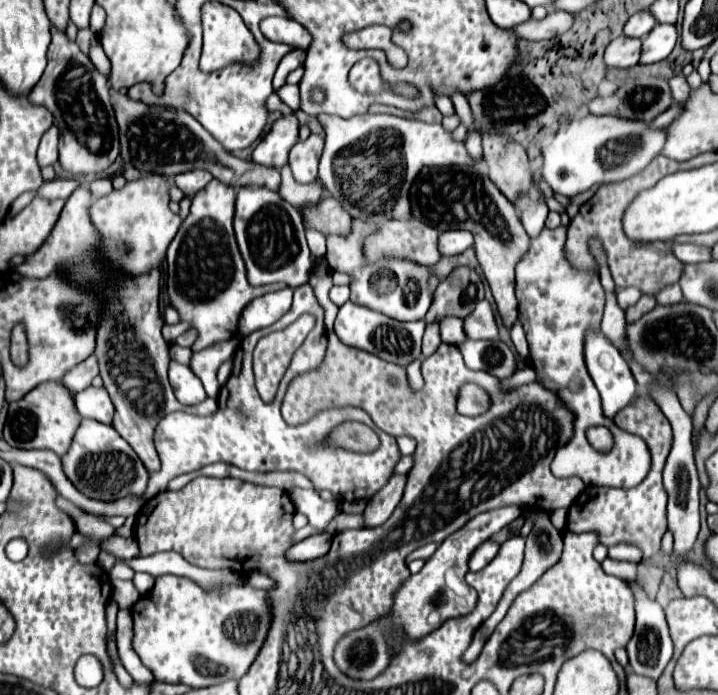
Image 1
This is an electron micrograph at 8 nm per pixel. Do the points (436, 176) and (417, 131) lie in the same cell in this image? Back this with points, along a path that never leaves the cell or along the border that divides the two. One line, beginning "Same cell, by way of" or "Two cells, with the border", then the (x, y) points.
Two cells, with the border (412, 217), (408, 199), (409, 190), (412, 186), (413, 180), (418, 176), (418, 173), (425, 166), (478, 166)

